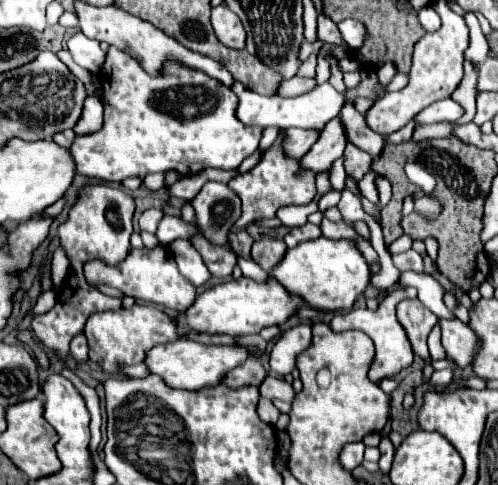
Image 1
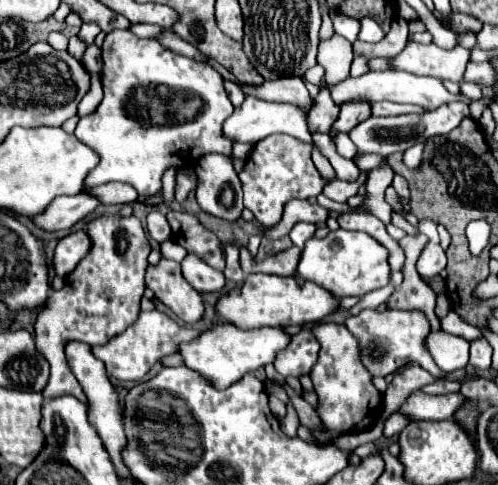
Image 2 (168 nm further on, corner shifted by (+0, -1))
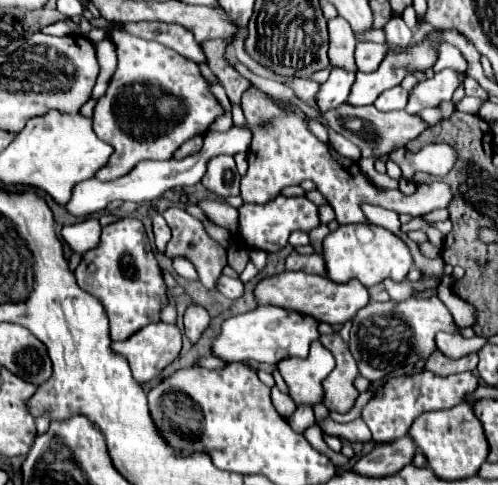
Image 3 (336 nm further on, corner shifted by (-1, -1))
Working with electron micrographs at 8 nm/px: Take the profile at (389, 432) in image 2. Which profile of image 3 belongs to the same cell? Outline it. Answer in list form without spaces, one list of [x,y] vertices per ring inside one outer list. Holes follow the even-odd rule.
[[[420,371],[416,375],[393,375],[386,379],[372,395],[368,405],[362,411],[364,423],[370,427],[376,443],[388,443],[404,437],[412,427],[412,421],[427,411],[450,409],[462,403],[478,387],[478,377],[468,373],[456,373],[440,377],[430,371]]]

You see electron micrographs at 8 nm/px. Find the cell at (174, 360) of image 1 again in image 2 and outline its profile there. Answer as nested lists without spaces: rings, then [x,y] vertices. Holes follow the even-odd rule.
[[[217,325],[209,331],[203,331],[197,339],[179,343],[177,353],[183,357],[183,365],[201,377],[205,377],[215,389],[227,389],[231,383],[239,381],[245,373],[253,373],[259,367],[271,363],[275,359],[275,353],[285,349],[289,343],[289,335],[283,333],[281,327],[261,327],[243,331],[235,325]]]

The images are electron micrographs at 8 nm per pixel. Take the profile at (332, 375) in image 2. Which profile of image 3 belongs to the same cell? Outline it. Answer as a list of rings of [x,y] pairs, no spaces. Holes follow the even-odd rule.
[[[334,333],[334,335],[322,335],[320,341],[336,357],[334,371],[324,379],[324,391],[326,391],[324,405],[330,411],[346,413],[346,411],[352,409],[352,405],[354,405],[354,401],[358,397],[358,391],[354,387],[354,379],[358,377],[356,361],[350,355],[348,345],[340,339],[338,333]]]

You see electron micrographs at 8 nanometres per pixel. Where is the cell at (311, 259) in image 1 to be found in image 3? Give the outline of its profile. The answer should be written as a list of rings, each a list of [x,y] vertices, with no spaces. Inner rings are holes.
[[[368,223],[340,225],[334,233],[330,233],[324,241],[324,261],[332,281],[346,283],[350,279],[358,279],[366,287],[374,287],[388,277],[394,281],[404,281],[414,263],[410,249],[400,235]]]

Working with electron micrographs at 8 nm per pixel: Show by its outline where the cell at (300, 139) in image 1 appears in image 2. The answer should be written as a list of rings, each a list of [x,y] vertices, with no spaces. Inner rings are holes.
[[[321,89],[315,101],[315,111],[309,113],[309,121],[307,121],[309,131],[311,133],[329,133],[337,115],[339,115],[339,107],[331,101],[329,91]]]

